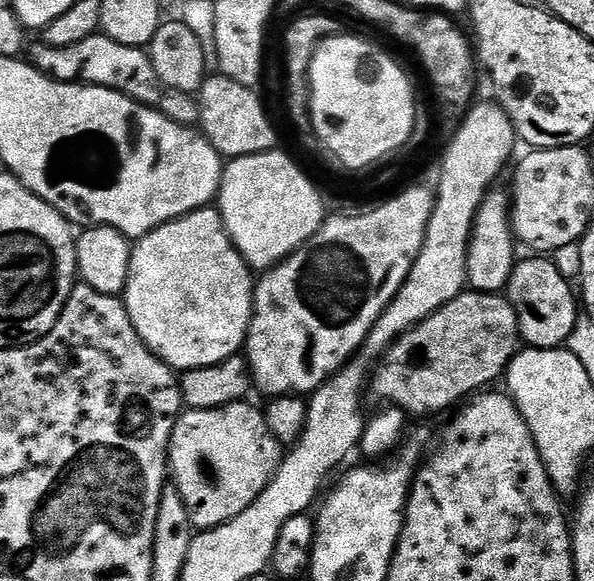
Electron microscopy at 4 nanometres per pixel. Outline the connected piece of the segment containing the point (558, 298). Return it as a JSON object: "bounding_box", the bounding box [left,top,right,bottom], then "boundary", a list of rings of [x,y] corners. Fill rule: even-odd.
{"bounding_box":[506,258,578,348],"boundary":[[[548,258],[522,259],[512,270],[512,276],[506,287],[506,297],[513,304],[517,312],[518,326],[520,327],[519,339],[525,345],[534,348],[558,348],[568,343],[568,335],[574,330],[578,319],[578,296],[573,285],[562,274],[558,274],[558,266]]]}

